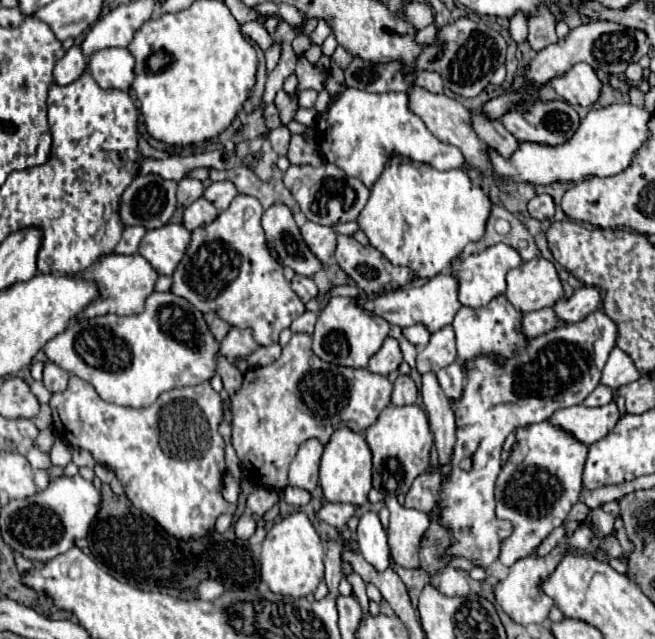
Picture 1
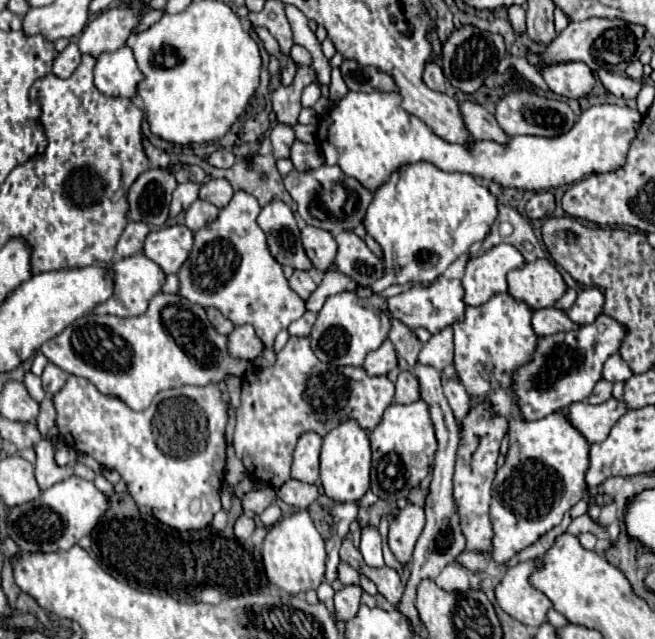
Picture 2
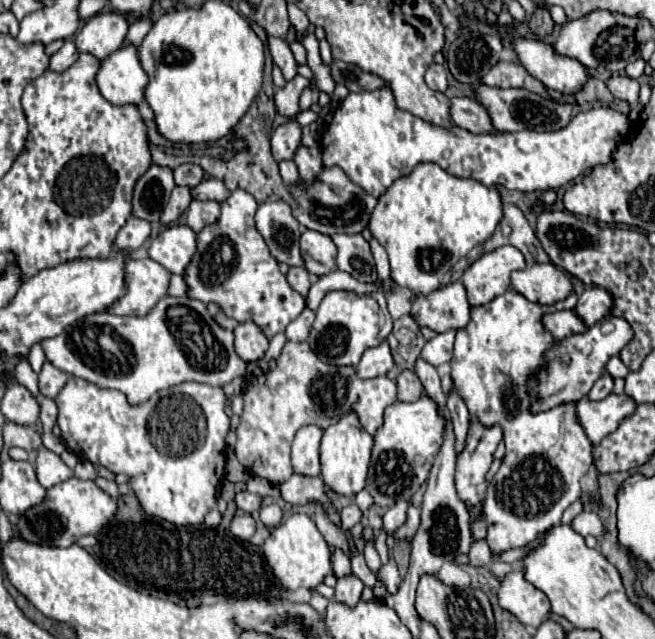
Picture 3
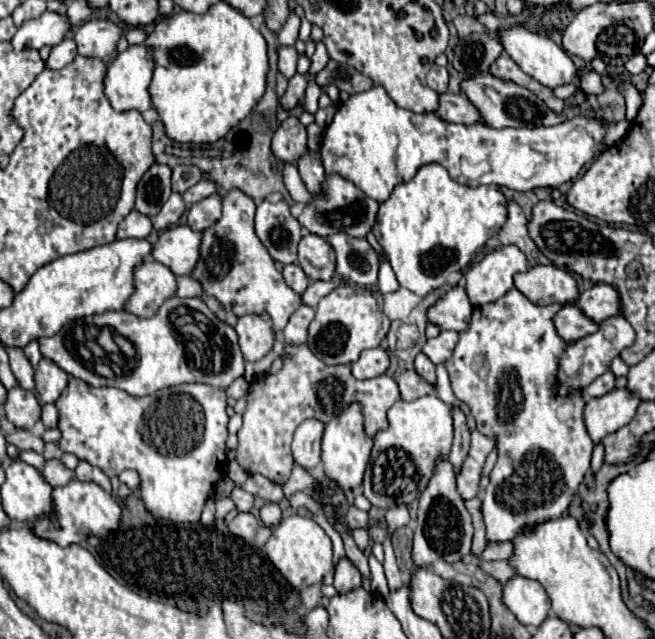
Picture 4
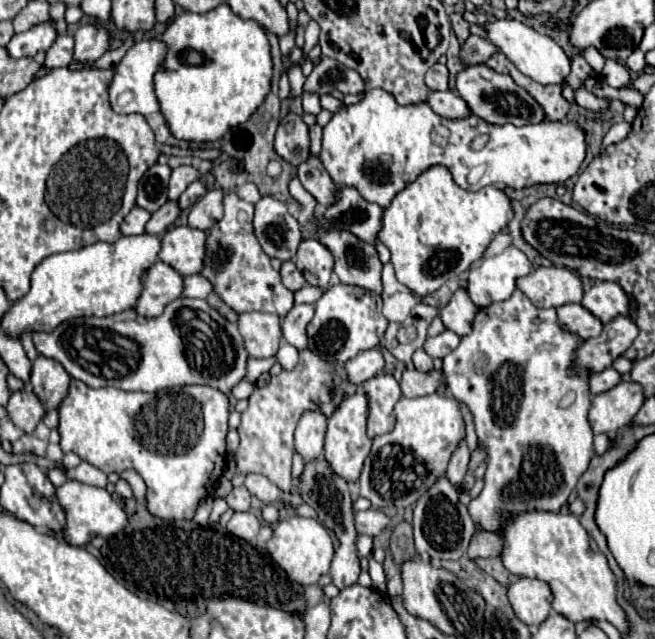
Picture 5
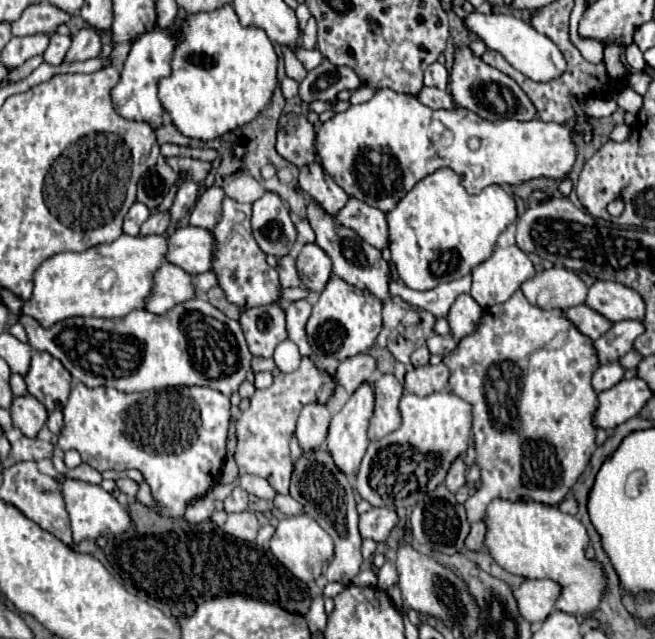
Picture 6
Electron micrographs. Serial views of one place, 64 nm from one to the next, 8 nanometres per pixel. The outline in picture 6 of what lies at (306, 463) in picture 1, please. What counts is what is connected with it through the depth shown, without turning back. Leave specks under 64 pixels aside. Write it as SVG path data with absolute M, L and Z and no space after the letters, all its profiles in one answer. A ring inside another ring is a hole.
M308 404L302 408L302 412L298 416L296 438L298 438L304 452L316 450L326 442L330 418L332 418L332 414L330 414L328 406Z

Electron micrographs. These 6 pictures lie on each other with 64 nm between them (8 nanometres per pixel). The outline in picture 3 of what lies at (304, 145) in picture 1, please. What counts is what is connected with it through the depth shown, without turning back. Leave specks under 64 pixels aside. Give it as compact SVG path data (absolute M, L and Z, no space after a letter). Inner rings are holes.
M298 146L294 154L294 162L298 166L298 174L304 176L304 180L312 180L312 176L316 176L316 172L320 172L320 168L323 168L322 153L319 147Z

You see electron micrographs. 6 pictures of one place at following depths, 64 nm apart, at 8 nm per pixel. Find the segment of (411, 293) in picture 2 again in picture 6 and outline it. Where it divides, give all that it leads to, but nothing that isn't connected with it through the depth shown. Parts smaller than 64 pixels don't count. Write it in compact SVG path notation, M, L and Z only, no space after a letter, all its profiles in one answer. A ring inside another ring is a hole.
M460 294L454 300L454 304L452 304L452 308L446 316L452 336L456 336L460 340L460 338L472 334L480 316L482 316L482 308L472 300L472 296L470 294Z

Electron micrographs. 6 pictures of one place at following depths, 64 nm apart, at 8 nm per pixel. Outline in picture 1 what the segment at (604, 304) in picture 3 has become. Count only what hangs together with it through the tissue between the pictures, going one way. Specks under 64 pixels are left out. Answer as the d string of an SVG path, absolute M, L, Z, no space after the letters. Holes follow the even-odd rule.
M582 286L572 292L570 298L558 300L552 310L562 322L580 322L584 316L594 312L600 306L600 294L594 286Z

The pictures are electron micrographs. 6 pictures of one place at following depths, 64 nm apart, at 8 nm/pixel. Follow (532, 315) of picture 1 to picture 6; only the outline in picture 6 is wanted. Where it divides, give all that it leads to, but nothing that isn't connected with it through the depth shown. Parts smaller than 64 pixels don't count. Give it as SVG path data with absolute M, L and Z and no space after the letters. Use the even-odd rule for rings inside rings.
M578 304L578 306L566 308L564 314L584 336L588 336L592 340L600 338L612 326L612 322L608 322L604 316L600 316L598 312L594 312L586 304Z

